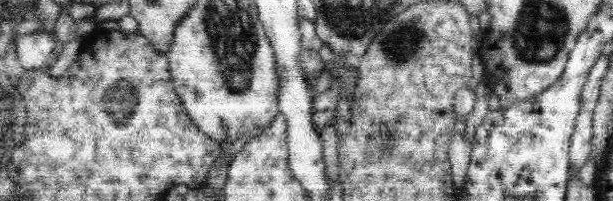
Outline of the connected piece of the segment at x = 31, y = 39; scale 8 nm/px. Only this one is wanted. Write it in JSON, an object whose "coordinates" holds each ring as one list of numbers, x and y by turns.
{"coordinates":[[48,28,46,32,34,31,33,33,22,35,16,39,16,52,19,63,27,70,43,69,45,65,50,65,54,58,55,41,57,36,52,35,52,28]]}

